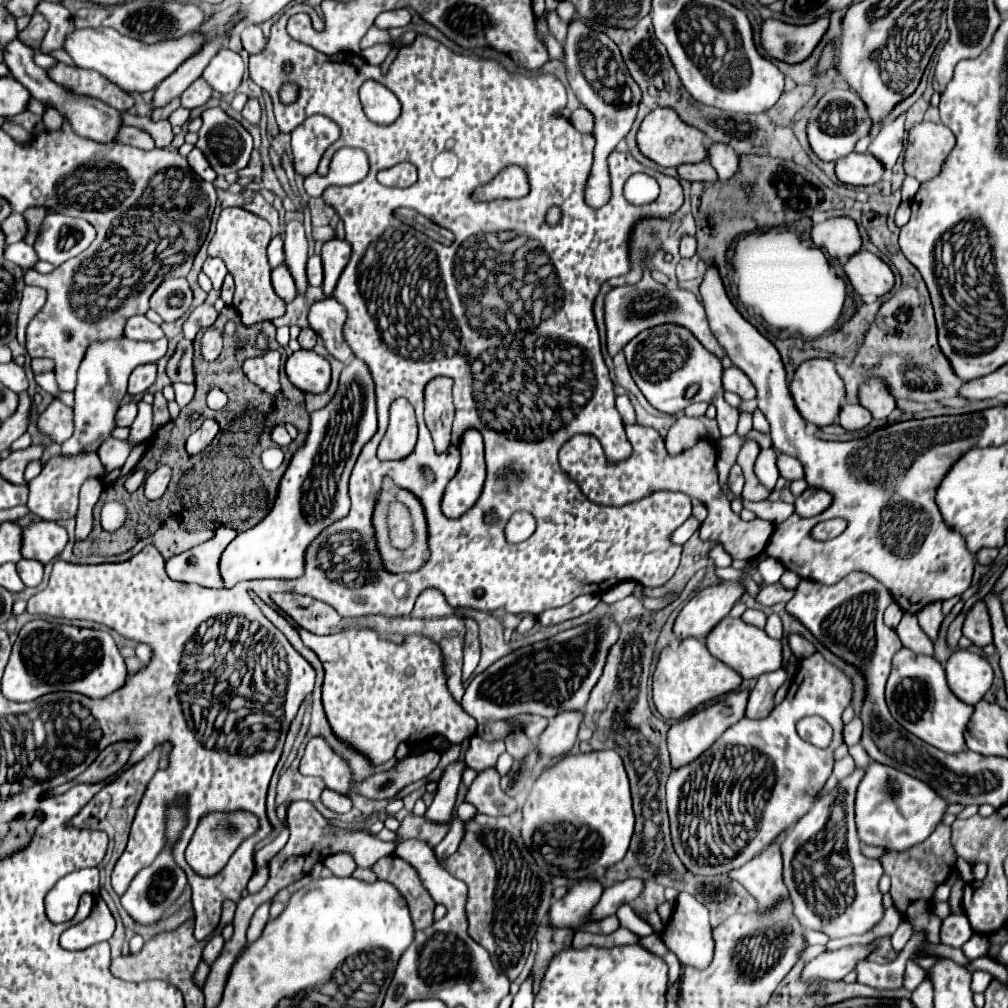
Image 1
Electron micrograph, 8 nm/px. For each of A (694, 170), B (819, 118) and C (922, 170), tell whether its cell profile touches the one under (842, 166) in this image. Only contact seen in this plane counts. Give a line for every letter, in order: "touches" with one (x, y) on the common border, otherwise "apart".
A: apart
B: touches (842, 156)
C: apart

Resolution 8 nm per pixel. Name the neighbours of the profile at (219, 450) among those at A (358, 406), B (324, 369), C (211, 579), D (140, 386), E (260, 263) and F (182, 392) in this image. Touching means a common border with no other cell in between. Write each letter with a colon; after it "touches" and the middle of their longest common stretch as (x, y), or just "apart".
A: touches (280, 478)
B: touches (294, 384)
C: touches (227, 526)
D: apart
E: touches (254, 324)
F: touches (192, 398)

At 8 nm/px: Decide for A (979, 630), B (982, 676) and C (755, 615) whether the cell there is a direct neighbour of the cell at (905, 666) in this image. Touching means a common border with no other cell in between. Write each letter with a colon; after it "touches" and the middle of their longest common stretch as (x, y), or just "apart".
A: apart
B: touches (950, 689)
C: apart

